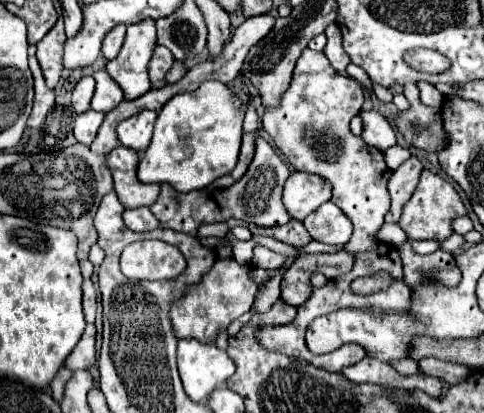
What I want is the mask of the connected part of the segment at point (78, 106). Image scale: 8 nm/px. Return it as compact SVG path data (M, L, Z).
M84 76L74 92L72 92L72 106L74 110L80 114L80 112L86 112L90 110L90 100L92 100L92 94L94 94L94 78L92 76Z

